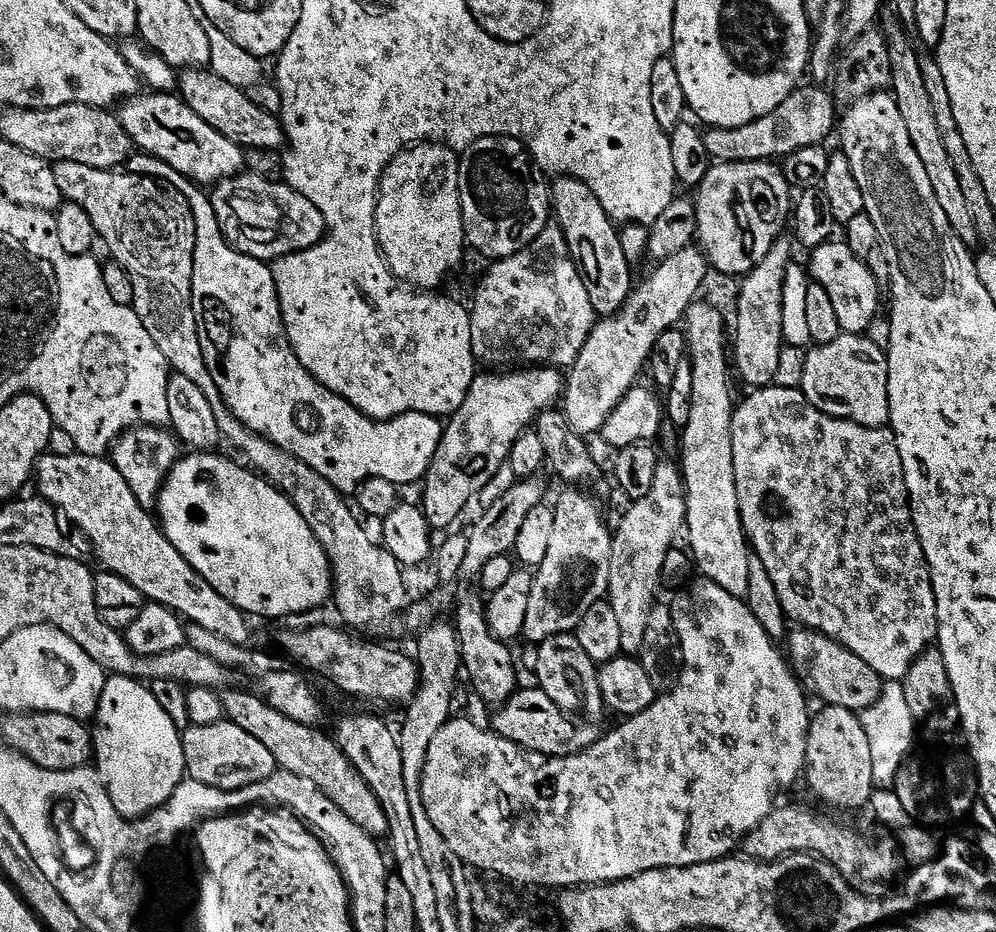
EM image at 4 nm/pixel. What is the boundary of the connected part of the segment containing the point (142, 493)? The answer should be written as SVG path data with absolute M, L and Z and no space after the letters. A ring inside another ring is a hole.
M150 394L150 398L139 400L134 406L126 410L118 410L116 416L112 416L112 420L120 420L120 424L116 424L116 432L119 432L119 435L115 435L112 444L109 444L107 459L112 461L118 474L126 478L130 490L134 490L140 505L149 510L156 507L158 486L164 486L168 473L180 460L181 445L175 439L167 440L163 436L164 426L166 428L170 418L167 398L158 394ZM139 420L141 424L136 425ZM139 435L145 436L148 440L140 440Z

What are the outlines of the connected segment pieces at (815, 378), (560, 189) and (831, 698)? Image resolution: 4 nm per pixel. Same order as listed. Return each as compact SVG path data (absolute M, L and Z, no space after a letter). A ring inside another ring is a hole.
M844 332L834 337L832 341L817 343L815 346L807 349L808 357L804 360L804 365L800 368L800 381L798 387L803 392L804 397L820 412L825 412L827 416L836 416L839 420L853 420L855 424L861 424L867 428L883 428L888 424L888 365L886 363L886 352L883 347L880 348L872 340L867 340L867 335L854 332Z
M567 174L554 177L550 188L553 219L559 225L567 243L570 258L587 286L588 297L595 313L610 316L627 303L634 284L624 246L615 223L606 214L594 192L580 179Z
M803 626L793 629L786 636L786 656L793 675L809 693L814 692L820 696L823 703L842 706L855 712L864 711L877 701L881 694L882 678L872 666L826 634Z

